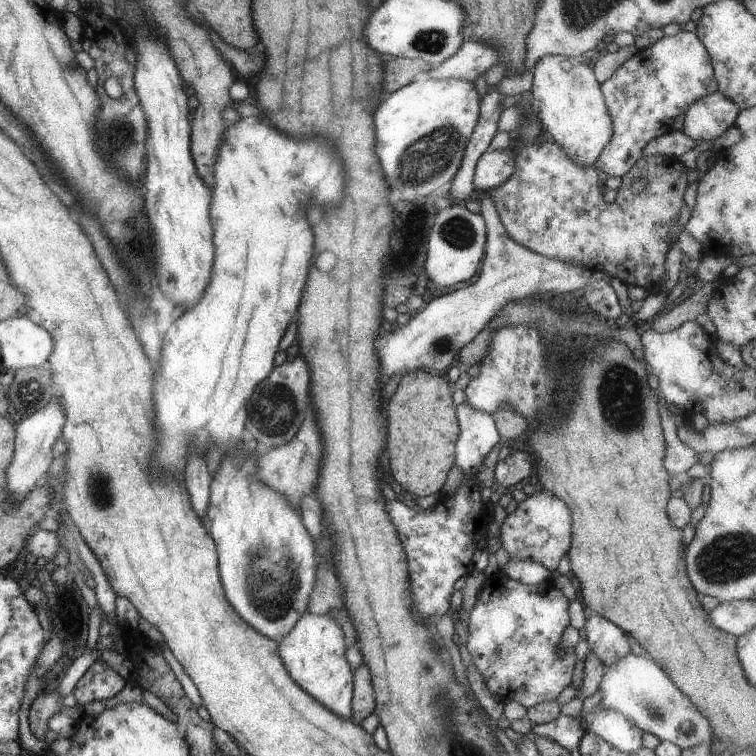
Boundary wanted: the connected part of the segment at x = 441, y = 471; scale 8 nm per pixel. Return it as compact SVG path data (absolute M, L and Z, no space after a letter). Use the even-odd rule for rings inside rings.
M415 370L401 377L387 404L385 446L395 460L389 472L395 483L417 497L439 492L449 468L454 465L454 446L460 428L451 394L452 384L445 378Z

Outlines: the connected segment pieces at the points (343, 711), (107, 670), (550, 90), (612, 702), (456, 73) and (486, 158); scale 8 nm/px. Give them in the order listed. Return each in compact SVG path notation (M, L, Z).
M305 611L277 643L279 658L293 682L329 712L350 719L352 673L345 660L347 640L334 618L327 614L307 614Z
M99 657L85 670L70 693L79 705L84 705L115 696L124 684L125 680Z
M545 55L532 68L531 104L552 142L577 166L594 164L611 138L612 124L600 83L586 61L577 57Z
M625 654L615 664L603 667L602 672L603 676L598 684L601 706L621 712L635 726L639 726L641 732L649 732L660 741L669 741L680 749L714 742L707 718L697 711L687 696L679 692L667 674L661 670L661 666L651 660L651 657L646 654Z
M467 40L459 46L459 50L445 58L436 67L427 71L428 78L449 80L449 78L459 78L472 82L491 64L495 64L495 48L489 44L479 44L473 40Z
M512 147L508 149L484 152L475 163L472 184L476 194L482 191L489 192L499 186L513 174L515 170L515 156Z

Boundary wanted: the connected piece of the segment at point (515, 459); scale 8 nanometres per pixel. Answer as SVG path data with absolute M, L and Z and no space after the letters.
M513 451L494 466L494 483L507 491L523 478L532 478L531 460L525 451Z

